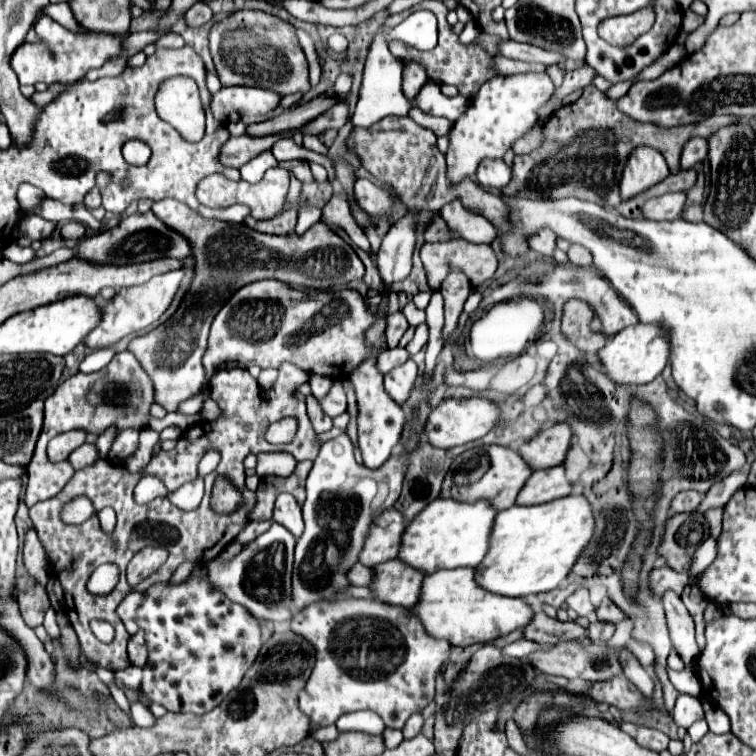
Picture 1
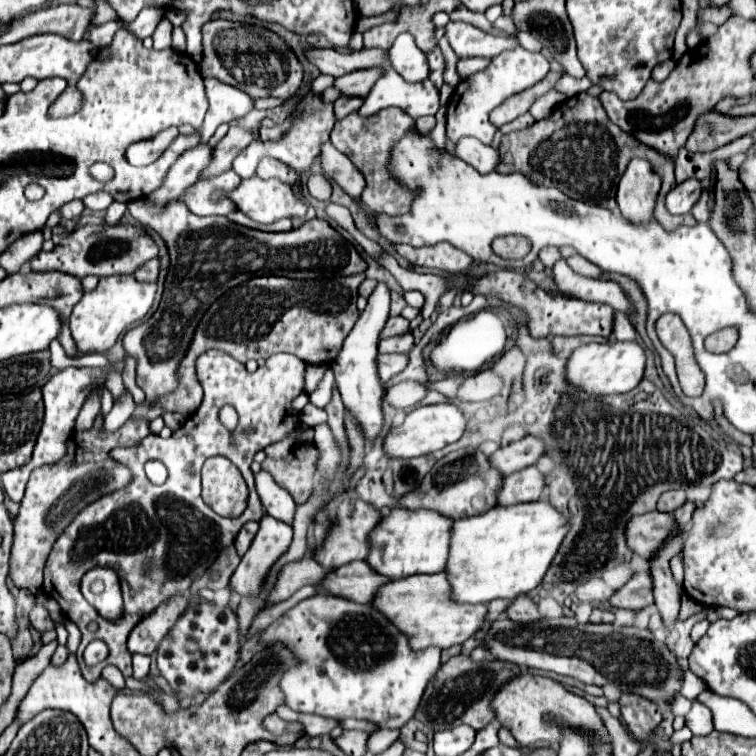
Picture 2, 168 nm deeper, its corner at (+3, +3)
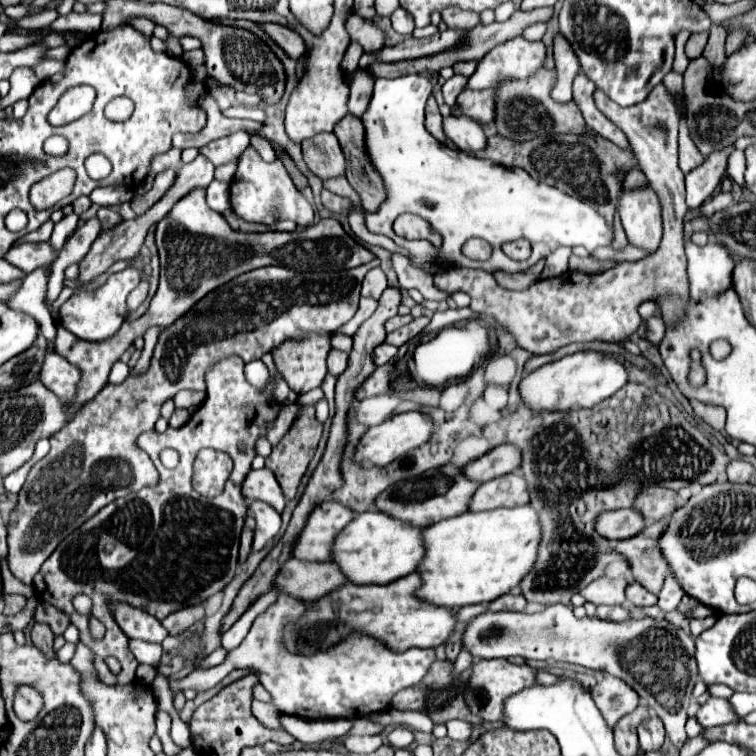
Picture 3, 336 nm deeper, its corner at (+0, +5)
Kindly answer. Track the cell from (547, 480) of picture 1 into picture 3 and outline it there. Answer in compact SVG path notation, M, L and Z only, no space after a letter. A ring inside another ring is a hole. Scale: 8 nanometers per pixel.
M511 472L481 484L469 502L469 512L483 512L495 508L515 508L527 504L527 482L523 476Z

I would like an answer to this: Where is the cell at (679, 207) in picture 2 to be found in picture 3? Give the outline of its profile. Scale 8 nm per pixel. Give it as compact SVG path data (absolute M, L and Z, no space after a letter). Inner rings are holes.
M727 146L723 150L713 152L701 166L697 166L685 176L689 208L699 208L707 198L711 198L715 188L721 184L721 178L727 168L727 160L733 150L735 150L733 146Z

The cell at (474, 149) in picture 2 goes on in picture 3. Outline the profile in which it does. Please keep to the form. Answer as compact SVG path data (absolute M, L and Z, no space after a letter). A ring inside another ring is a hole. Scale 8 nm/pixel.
M449 114L443 118L443 130L449 140L457 144L459 150L463 152L473 152L473 150L483 150L485 148L485 134L483 126L467 116L455 116Z

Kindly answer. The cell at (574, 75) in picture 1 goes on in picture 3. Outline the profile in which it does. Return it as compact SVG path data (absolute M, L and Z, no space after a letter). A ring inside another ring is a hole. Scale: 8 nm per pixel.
M465 88L457 96L457 106L461 112L473 120L479 120L481 124L493 122L493 108L495 108L495 92L491 88L487 90L469 90Z

